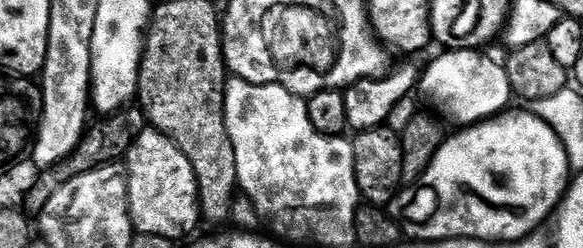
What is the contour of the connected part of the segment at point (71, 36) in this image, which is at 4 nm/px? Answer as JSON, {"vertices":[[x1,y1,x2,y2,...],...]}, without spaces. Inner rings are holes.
{"vertices":[[94,26,50,28,49,50,42,71,42,118,30,158,40,170,52,168,74,152,86,133,86,112,90,110,90,44]]}

